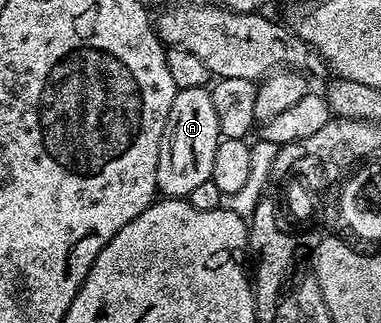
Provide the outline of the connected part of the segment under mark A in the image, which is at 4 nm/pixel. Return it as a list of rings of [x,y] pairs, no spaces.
[[[208,87],[177,90],[166,129],[160,138],[156,190],[164,197],[187,197],[190,189],[212,178],[214,153],[221,141],[218,115]]]

